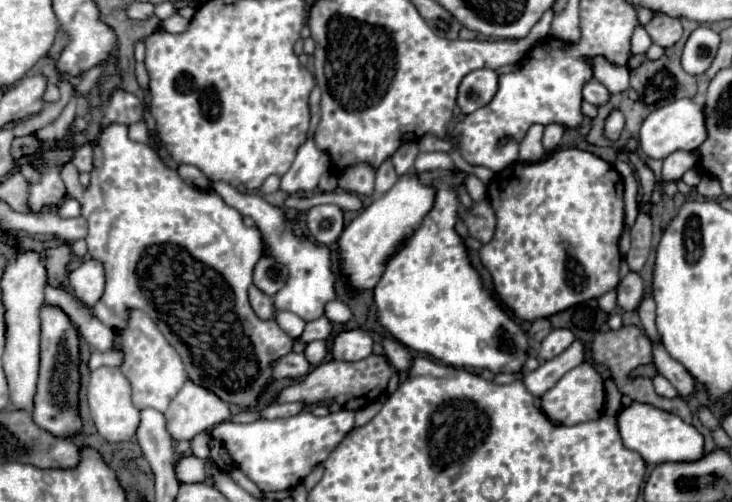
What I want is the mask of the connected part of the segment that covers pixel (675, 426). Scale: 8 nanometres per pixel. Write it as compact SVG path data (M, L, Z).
M634 402L618 414L618 428L626 448L638 452L648 464L662 462L696 462L704 456L704 436L686 424L680 416L664 412L660 408Z

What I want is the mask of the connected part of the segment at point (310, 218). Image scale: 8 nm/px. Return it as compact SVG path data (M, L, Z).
M334 204L314 206L306 214L306 226L318 244L332 244L344 230L344 212Z

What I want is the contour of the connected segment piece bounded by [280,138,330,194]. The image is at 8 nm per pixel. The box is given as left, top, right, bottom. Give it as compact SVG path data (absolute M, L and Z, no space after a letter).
M306 140L296 154L290 170L282 176L280 190L286 194L294 192L312 192L318 186L320 176L330 168L330 158L316 148L314 140Z

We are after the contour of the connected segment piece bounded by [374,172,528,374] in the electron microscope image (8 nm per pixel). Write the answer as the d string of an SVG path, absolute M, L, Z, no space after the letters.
M422 172L420 180L424 184L434 184L438 194L432 212L424 218L422 226L410 238L410 242L394 254L394 258L386 264L386 272L374 288L374 302L378 308L378 320L390 334L408 346L414 352L430 354L432 358L452 364L454 368L488 368L490 372L520 372L526 362L528 338L520 330L520 326L500 308L500 304L482 288L478 272L470 266L466 246L462 238L456 234L454 224L458 222L458 198L456 188L464 182L464 174L448 174L448 172Z

